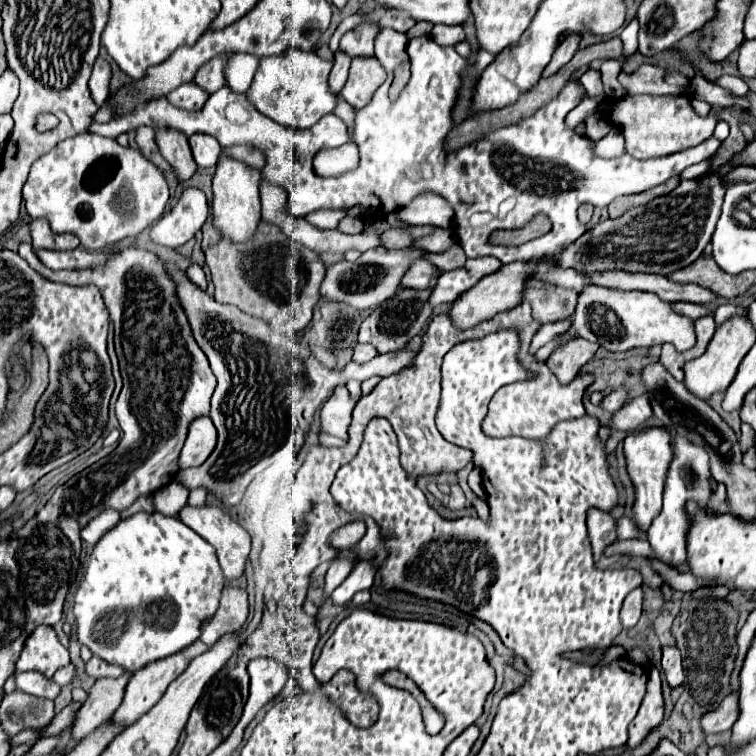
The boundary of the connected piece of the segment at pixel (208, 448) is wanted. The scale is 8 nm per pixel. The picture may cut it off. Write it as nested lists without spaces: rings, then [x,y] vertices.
[[[210,416],[196,418],[190,424],[188,438],[186,438],[184,448],[180,452],[180,458],[178,458],[180,468],[202,464],[202,460],[206,460],[206,456],[210,456],[214,446],[216,446],[216,428],[214,428],[214,422],[210,420]]]

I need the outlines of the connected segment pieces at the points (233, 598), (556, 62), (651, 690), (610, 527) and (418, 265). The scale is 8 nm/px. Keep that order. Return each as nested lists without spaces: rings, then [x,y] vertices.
[[[224,586],[222,596],[220,596],[220,606],[216,614],[204,622],[200,628],[200,640],[206,646],[212,646],[222,634],[240,630],[246,622],[248,616],[248,594],[242,588],[234,586]]]
[[[576,32],[568,34],[568,36],[566,36],[566,40],[564,40],[564,42],[556,48],[556,52],[552,54],[550,64],[548,64],[548,66],[546,66],[546,70],[544,70],[544,76],[554,74],[554,72],[558,72],[564,64],[568,64],[568,62],[572,60],[574,52],[578,50],[578,44],[580,44],[580,34],[576,34]]]
[[[651,666],[648,671],[648,681],[646,696],[642,700],[642,706],[636,714],[636,718],[630,724],[630,734],[628,734],[628,746],[634,748],[642,742],[642,738],[660,724],[664,718],[664,700],[662,700],[662,690],[660,690],[660,674],[658,669]]]
[[[590,508],[588,510],[588,530],[592,530],[592,542],[596,542],[600,534],[604,534],[604,536],[608,536],[610,532],[614,534],[616,522],[610,514],[606,514],[598,508]]]
[[[416,260],[406,276],[402,278],[402,286],[406,288],[428,288],[430,280],[440,276],[440,268],[436,264],[432,264],[430,260]]]

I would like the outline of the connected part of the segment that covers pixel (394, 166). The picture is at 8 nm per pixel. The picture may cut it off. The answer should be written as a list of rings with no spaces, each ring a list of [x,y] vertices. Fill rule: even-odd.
[[[418,36],[412,38],[408,42],[407,48],[410,57],[411,77],[409,82],[402,90],[398,100],[392,104],[388,100],[388,88],[390,82],[384,82],[378,92],[372,96],[372,102],[368,106],[364,106],[362,110],[356,112],[356,126],[354,126],[354,142],[360,148],[360,166],[348,174],[342,174],[338,178],[322,178],[314,172],[312,160],[316,156],[316,152],[324,150],[324,148],[336,148],[342,146],[350,140],[348,128],[346,124],[334,116],[334,114],[326,114],[322,116],[312,128],[306,130],[298,130],[298,128],[290,128],[284,124],[278,124],[274,120],[270,120],[268,116],[264,116],[262,112],[258,112],[254,108],[254,104],[250,102],[250,98],[246,96],[246,92],[238,94],[234,92],[230,86],[220,88],[218,92],[210,94],[206,106],[198,112],[188,112],[182,108],[172,106],[166,98],[158,98],[152,100],[140,108],[136,108],[132,114],[124,116],[122,120],[112,120],[108,124],[92,124],[88,128],[88,132],[92,134],[100,134],[100,136],[118,136],[122,132],[128,130],[136,130],[142,124],[148,126],[170,126],[176,130],[186,132],[186,136],[194,134],[194,132],[204,132],[210,136],[216,136],[220,146],[234,146],[234,144],[246,144],[246,146],[254,146],[258,150],[262,150],[262,154],[266,156],[266,166],[262,168],[262,176],[268,176],[266,180],[270,184],[282,186],[288,192],[288,212],[294,216],[306,216],[312,210],[320,210],[320,208],[332,208],[332,210],[348,210],[354,204],[360,204],[364,208],[368,208],[370,216],[384,216],[404,204],[410,204],[416,196],[424,194],[424,192],[432,192],[438,194],[442,198],[446,198],[450,202],[450,206],[454,208],[454,234],[458,238],[458,242],[462,244],[464,252],[468,258],[476,258],[476,256],[496,256],[498,260],[502,260],[504,264],[522,260],[534,260],[534,258],[542,258],[542,256],[556,256],[560,254],[566,246],[570,246],[576,238],[586,232],[587,228],[576,220],[576,210],[578,206],[590,202],[596,206],[608,206],[616,196],[628,196],[628,194],[638,194],[644,190],[650,190],[658,184],[664,184],[668,178],[682,174],[684,168],[716,154],[720,140],[716,138],[708,138],[702,144],[694,146],[694,148],[686,148],[668,156],[658,156],[658,158],[648,158],[648,160],[638,160],[630,154],[622,154],[618,158],[598,158],[592,152],[592,142],[586,136],[578,136],[574,130],[566,128],[564,124],[564,116],[582,100],[582,92],[578,90],[576,84],[568,82],[562,92],[544,108],[540,108],[534,116],[494,130],[490,132],[486,138],[460,148],[454,154],[444,154],[444,138],[448,134],[448,130],[452,128],[452,118],[450,118],[450,110],[454,106],[456,100],[456,92],[460,88],[462,82],[462,74],[468,72],[468,64],[466,60],[452,48],[452,46],[440,46],[434,42],[432,36]],[[228,104],[242,104],[250,118],[244,124],[232,122],[226,118],[224,110]],[[536,214],[546,214],[552,222],[552,230],[544,236],[540,236],[538,240],[526,242],[522,246],[490,246],[488,244],[488,236],[492,230],[498,228],[522,228],[526,226]]]

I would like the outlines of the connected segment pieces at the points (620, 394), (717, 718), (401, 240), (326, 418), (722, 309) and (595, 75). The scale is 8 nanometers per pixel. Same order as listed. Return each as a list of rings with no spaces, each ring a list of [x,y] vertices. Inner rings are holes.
[[[618,388],[618,390],[612,390],[610,394],[606,394],[604,400],[600,402],[600,406],[602,406],[602,410],[606,410],[606,412],[616,412],[618,408],[622,408],[622,404],[624,404],[626,400],[628,400],[628,398],[626,398],[624,388]]]
[[[728,694],[720,702],[718,708],[708,710],[708,712],[702,714],[700,724],[702,724],[702,730],[706,734],[712,734],[712,732],[730,730],[736,718],[738,718],[738,696],[736,694]]]
[[[388,230],[382,234],[382,246],[386,248],[404,248],[406,244],[412,244],[412,238],[408,238],[408,232]]]
[[[336,386],[332,396],[324,402],[322,412],[320,412],[322,430],[332,436],[348,436],[348,426],[350,426],[354,404],[356,402],[350,398],[348,388]]]
[[[725,304],[716,308],[713,318],[717,326],[723,324],[726,320],[738,313],[734,304]]]
[[[594,68],[586,70],[586,72],[582,74],[580,82],[584,84],[584,88],[586,88],[586,92],[588,92],[588,96],[590,96],[590,98],[600,96],[600,94],[604,92],[604,88],[602,88],[602,76],[600,76],[600,72],[598,72],[598,70],[594,70]]]

